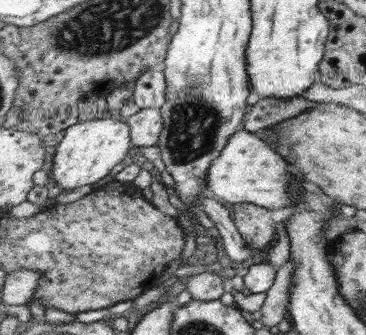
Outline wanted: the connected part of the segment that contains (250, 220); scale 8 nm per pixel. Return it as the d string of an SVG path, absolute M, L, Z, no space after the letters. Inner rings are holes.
M239 203L234 205L233 210L234 221L249 246L262 252L264 248L271 248L273 236L277 232L277 222L273 220L271 209Z

